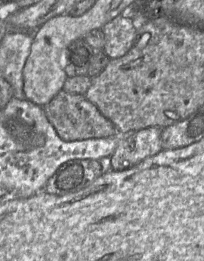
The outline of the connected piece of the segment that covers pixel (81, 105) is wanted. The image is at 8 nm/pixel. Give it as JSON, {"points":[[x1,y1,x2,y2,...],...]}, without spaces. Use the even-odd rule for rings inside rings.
{"points":[[61,90,42,107,48,121,64,141,107,138,117,130,84,95]]}

